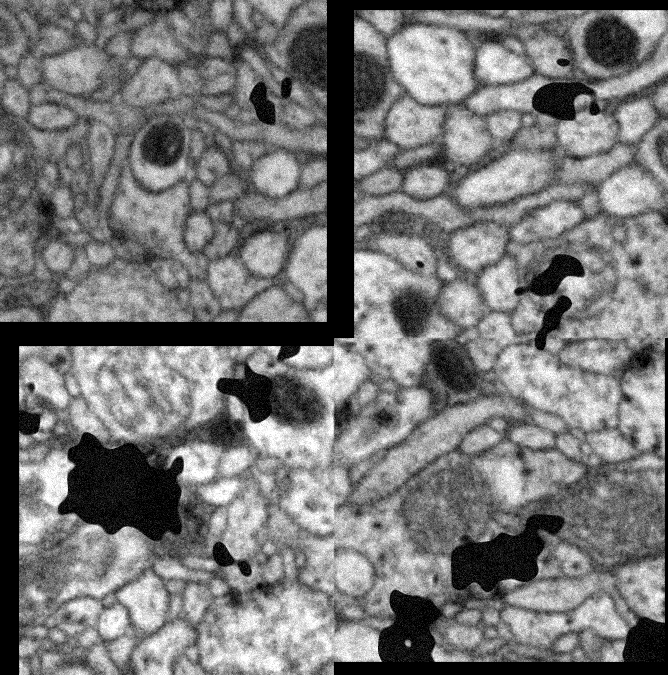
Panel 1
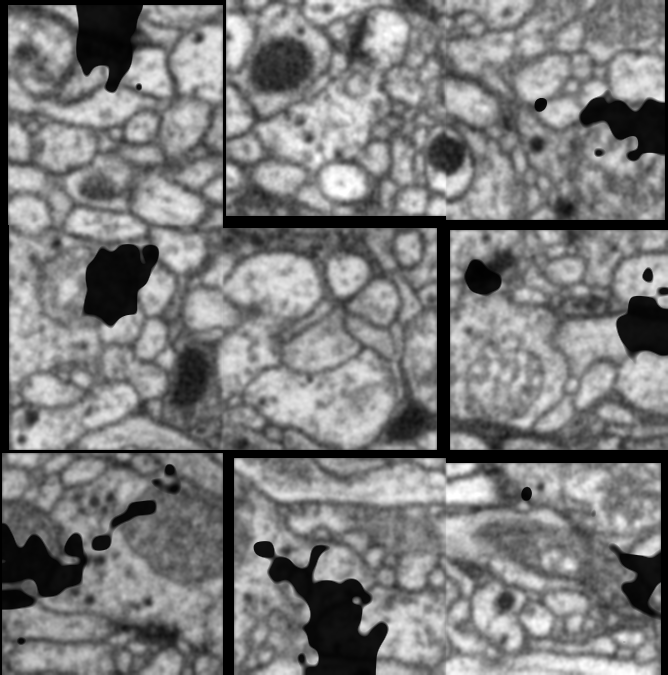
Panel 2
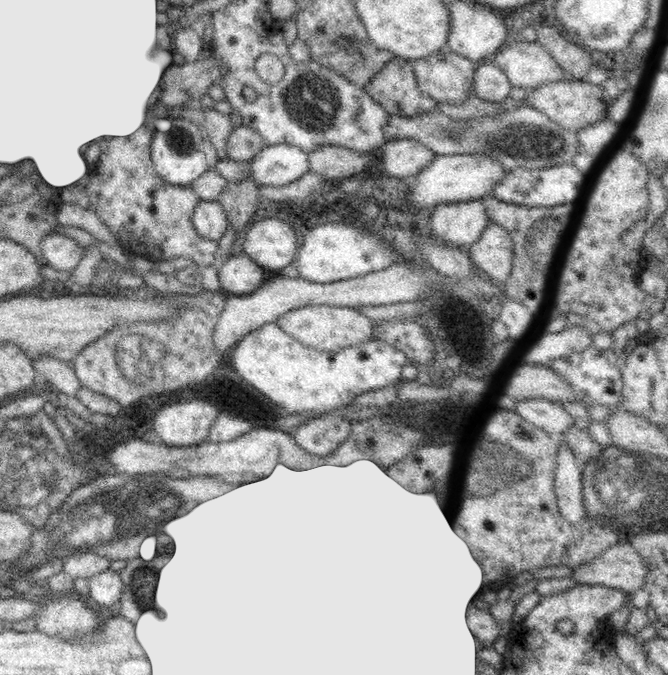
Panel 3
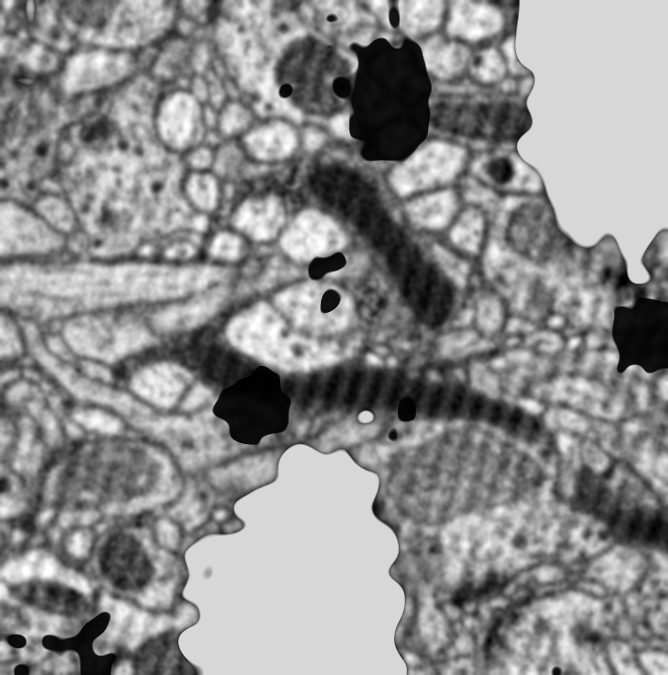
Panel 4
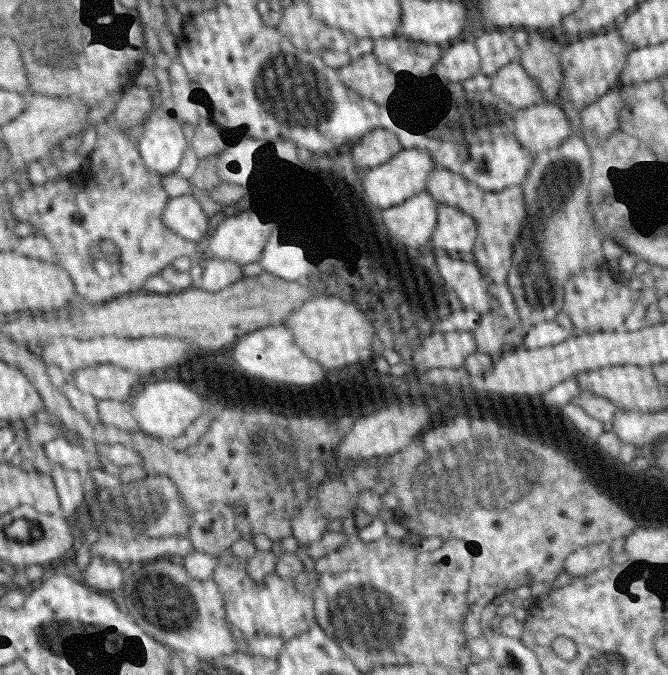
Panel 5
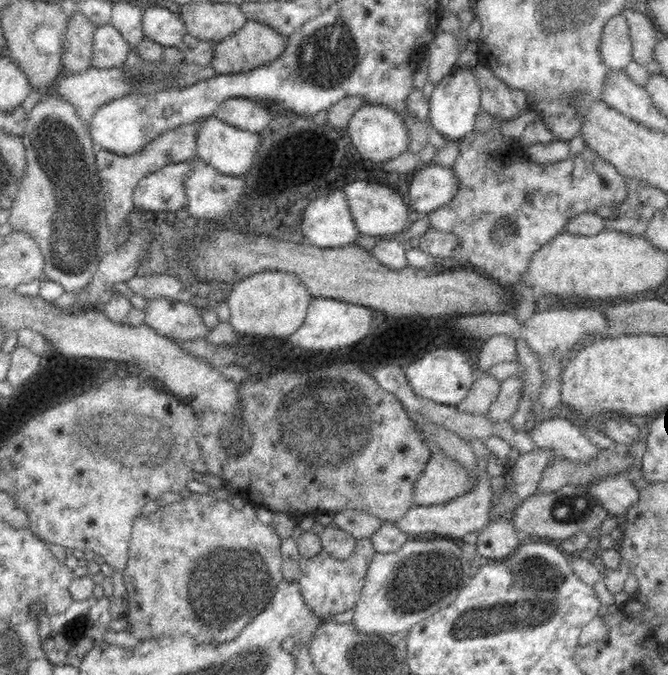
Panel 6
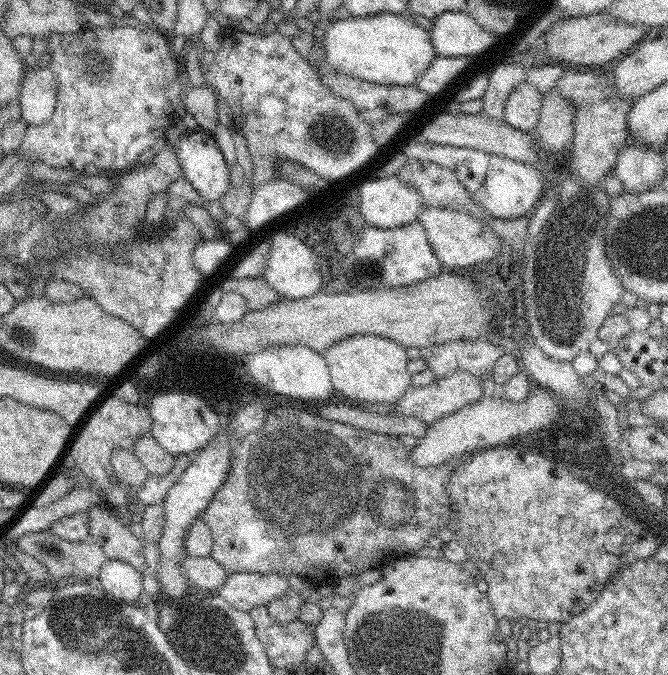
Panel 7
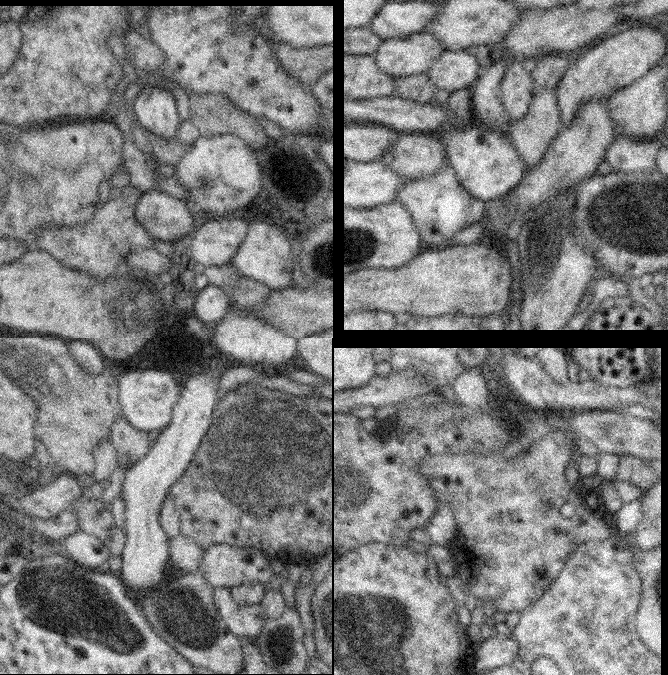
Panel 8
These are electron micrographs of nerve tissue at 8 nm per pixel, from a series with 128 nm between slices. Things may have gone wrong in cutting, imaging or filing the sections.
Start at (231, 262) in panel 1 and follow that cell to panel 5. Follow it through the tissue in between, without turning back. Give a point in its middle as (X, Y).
(218, 273)

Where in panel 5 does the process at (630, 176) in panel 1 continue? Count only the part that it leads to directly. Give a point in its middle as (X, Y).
(558, 238)

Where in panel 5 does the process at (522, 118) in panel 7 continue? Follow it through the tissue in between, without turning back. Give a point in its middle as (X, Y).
(511, 84)

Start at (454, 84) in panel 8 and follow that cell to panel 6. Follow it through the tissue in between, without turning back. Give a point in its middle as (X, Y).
(164, 27)

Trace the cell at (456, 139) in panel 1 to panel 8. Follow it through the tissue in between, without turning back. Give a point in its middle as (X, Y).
(411, 56)

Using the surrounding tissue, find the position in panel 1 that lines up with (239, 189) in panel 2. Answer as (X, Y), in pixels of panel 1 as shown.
(399, 200)

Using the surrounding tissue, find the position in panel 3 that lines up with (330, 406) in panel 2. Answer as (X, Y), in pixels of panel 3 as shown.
(308, 379)

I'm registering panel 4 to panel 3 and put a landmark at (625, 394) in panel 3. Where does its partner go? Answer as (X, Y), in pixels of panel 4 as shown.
(633, 403)

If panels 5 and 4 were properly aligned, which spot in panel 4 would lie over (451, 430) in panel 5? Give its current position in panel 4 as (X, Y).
(437, 428)

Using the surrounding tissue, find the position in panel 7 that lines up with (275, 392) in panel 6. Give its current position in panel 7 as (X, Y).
(356, 454)

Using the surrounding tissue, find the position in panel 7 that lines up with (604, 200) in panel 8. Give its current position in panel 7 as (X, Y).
(616, 223)

